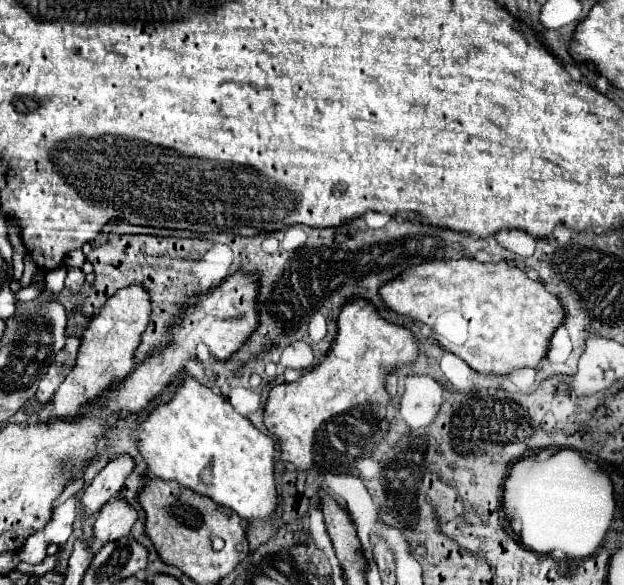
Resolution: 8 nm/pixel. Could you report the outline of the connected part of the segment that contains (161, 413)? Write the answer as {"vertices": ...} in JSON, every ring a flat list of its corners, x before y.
{"vertices":[[185,377,173,399,169,403,161,403,151,409,141,421,139,429,131,433,139,455,147,463,147,469,165,481,177,481,183,487,193,489,195,493,211,497,215,503,233,509,243,521,271,517,277,507,277,489,273,477,273,455,275,455,275,441,253,427,253,423,239,415,225,397,213,393,207,385,195,381,193,377]]}

